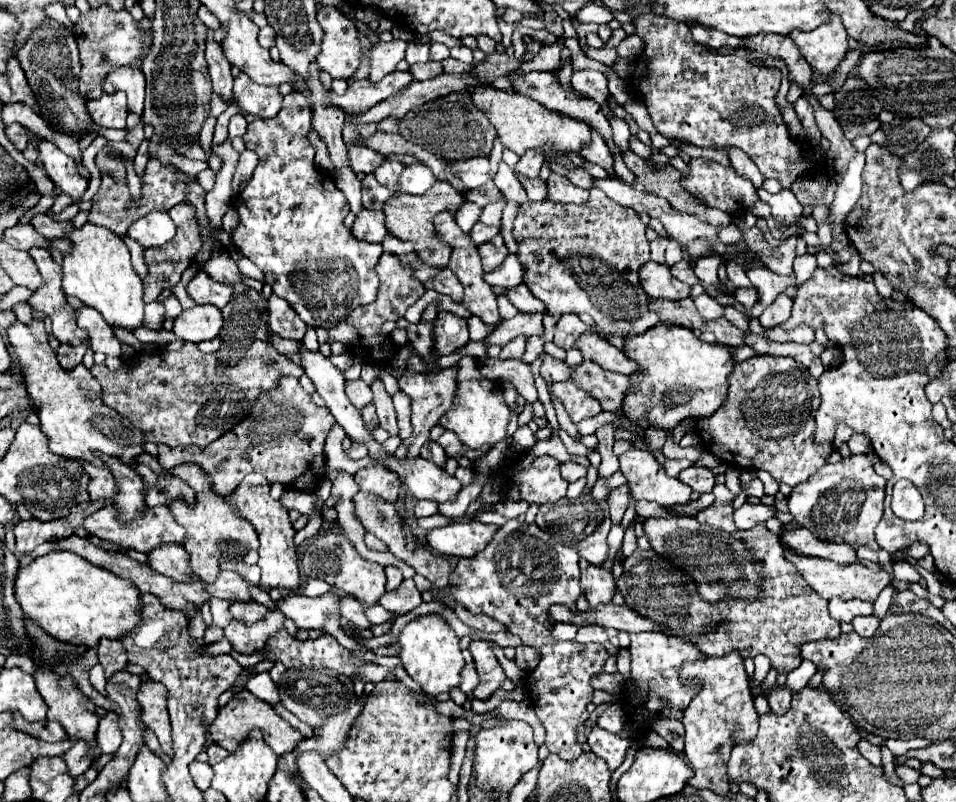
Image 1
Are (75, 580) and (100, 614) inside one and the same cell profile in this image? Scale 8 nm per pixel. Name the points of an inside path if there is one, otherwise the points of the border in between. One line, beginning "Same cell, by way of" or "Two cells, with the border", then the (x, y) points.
Same cell, by way of (84, 598)

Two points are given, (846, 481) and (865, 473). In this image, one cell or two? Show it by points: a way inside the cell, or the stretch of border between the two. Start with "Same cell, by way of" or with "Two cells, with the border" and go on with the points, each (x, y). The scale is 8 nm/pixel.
Same cell, by way of (857, 480)

